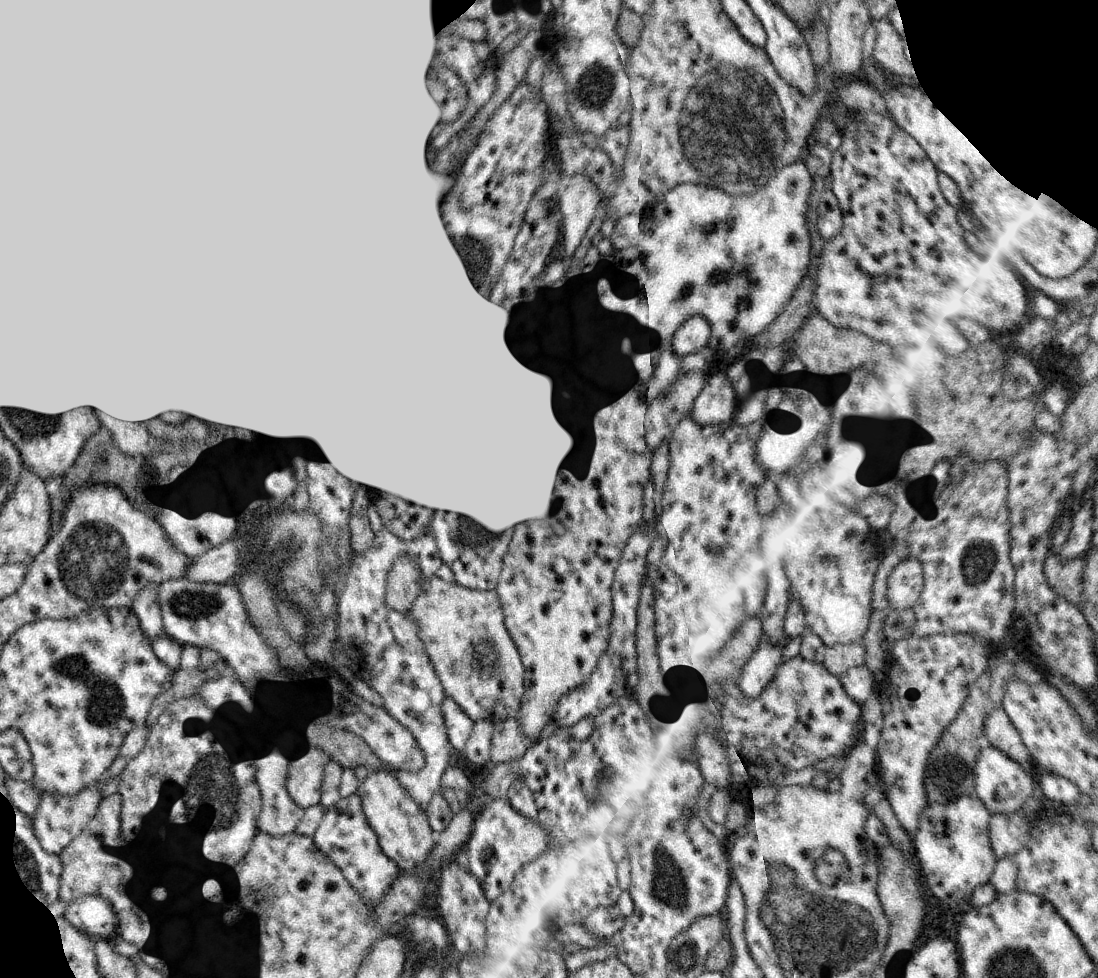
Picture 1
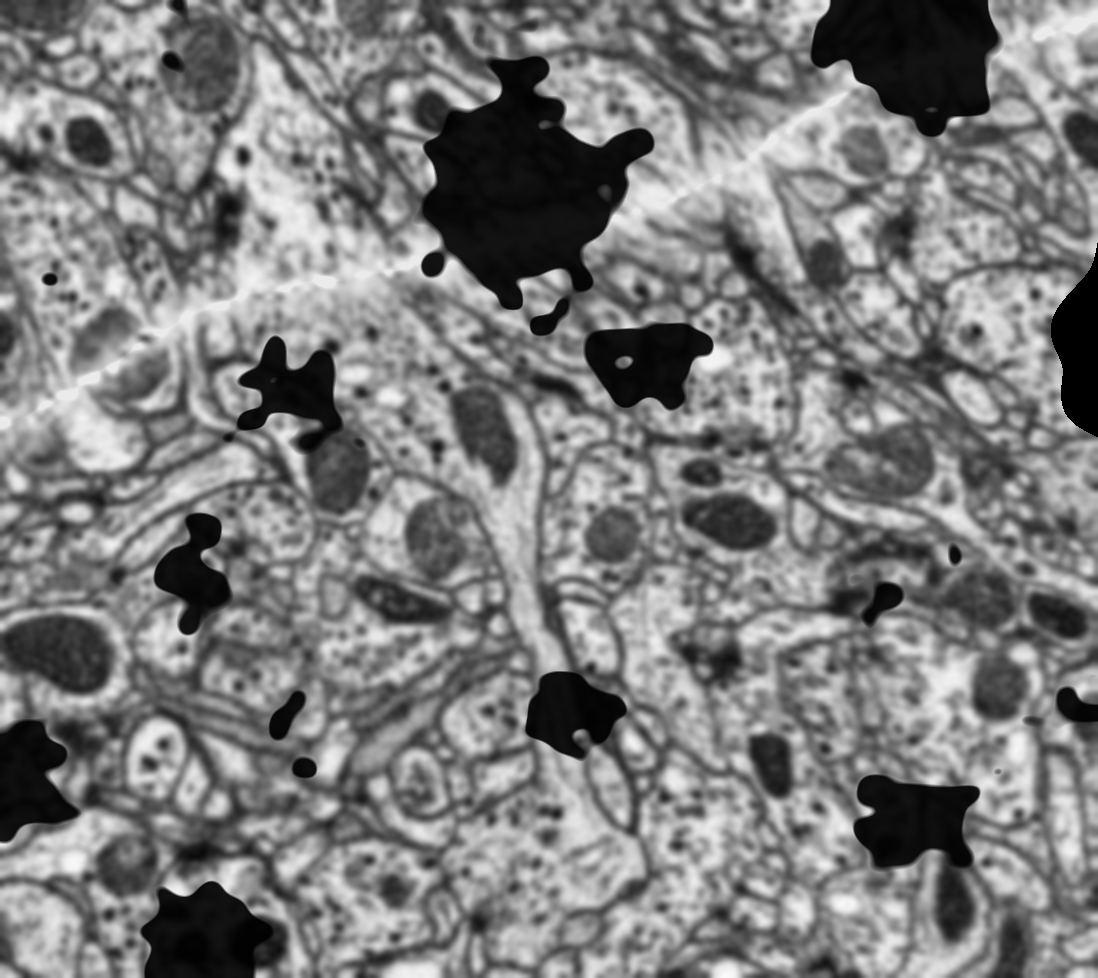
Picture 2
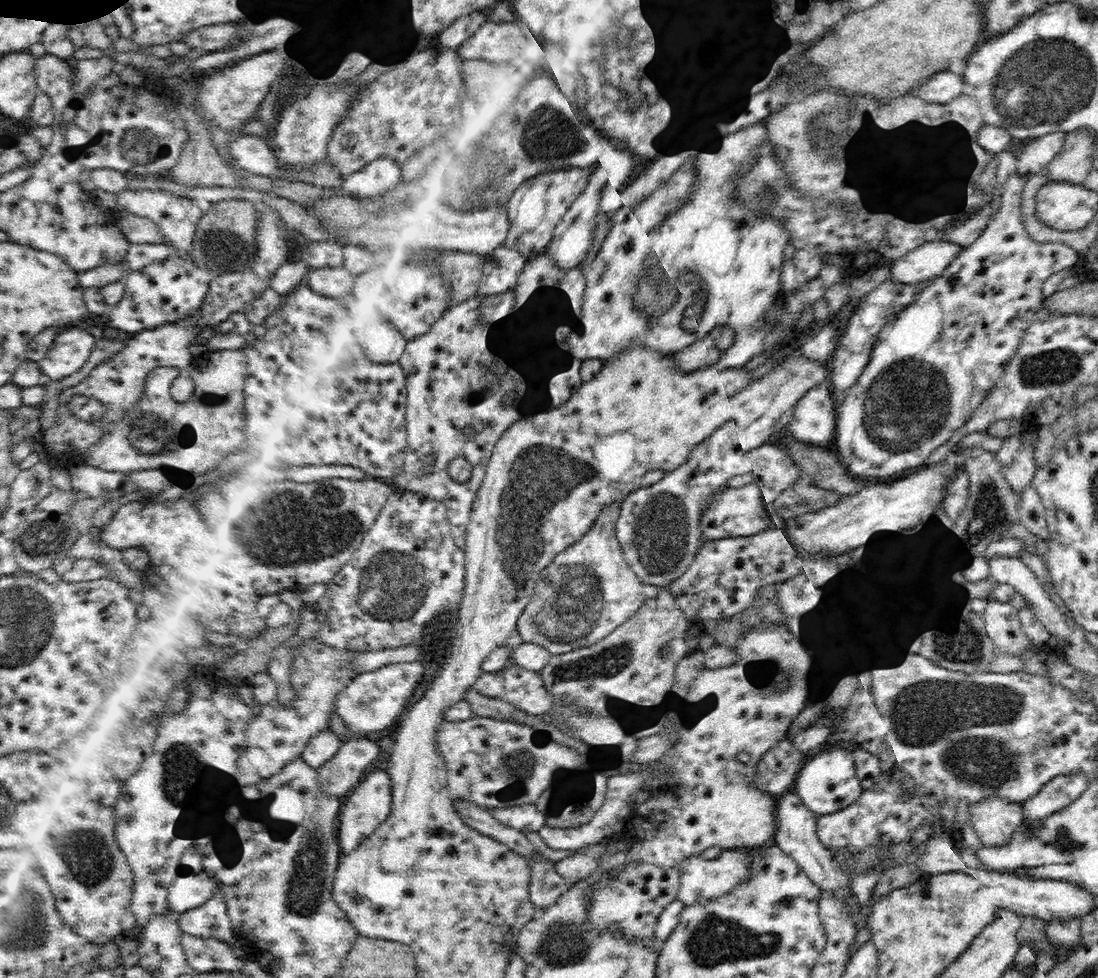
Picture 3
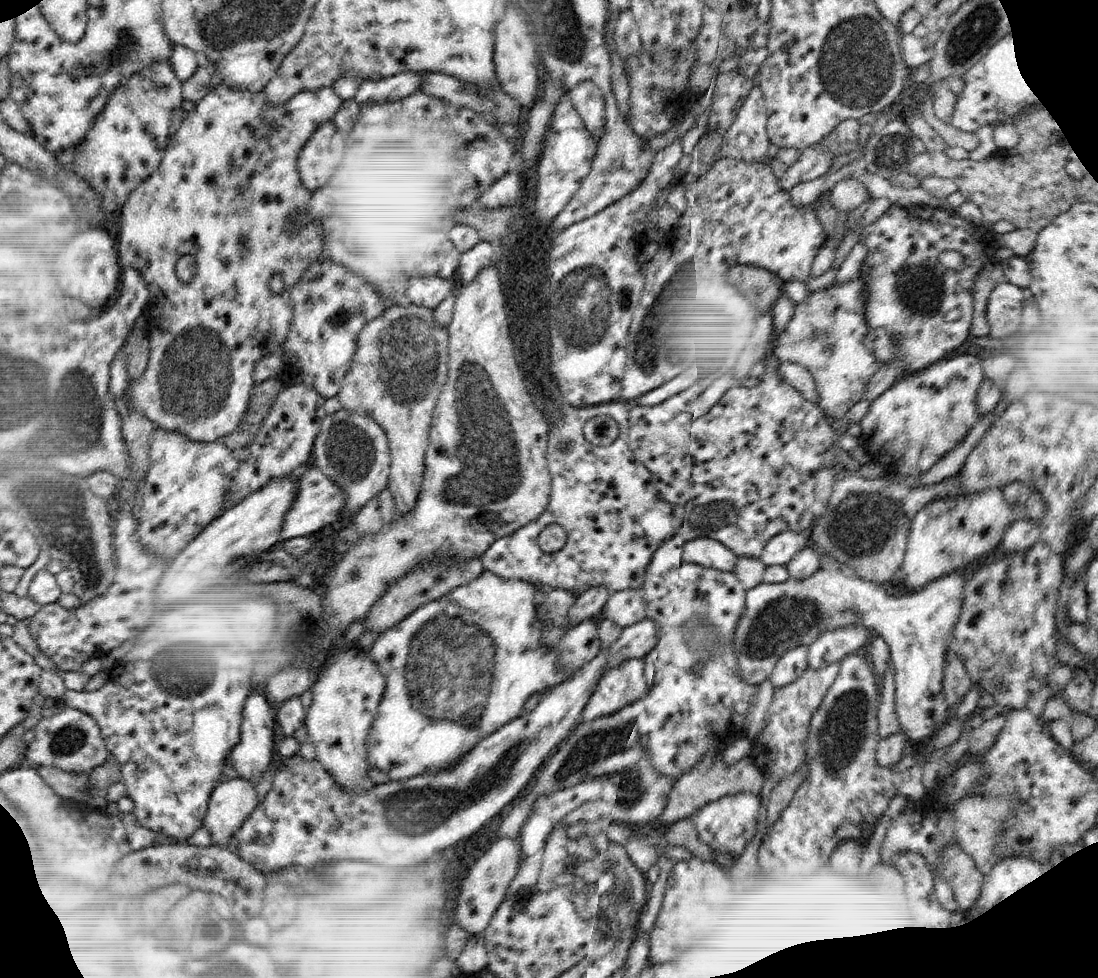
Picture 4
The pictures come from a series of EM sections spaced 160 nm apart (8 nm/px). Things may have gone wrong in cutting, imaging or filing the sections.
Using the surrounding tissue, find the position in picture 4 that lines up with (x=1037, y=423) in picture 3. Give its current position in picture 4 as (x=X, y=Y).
(x=53, y=697)

